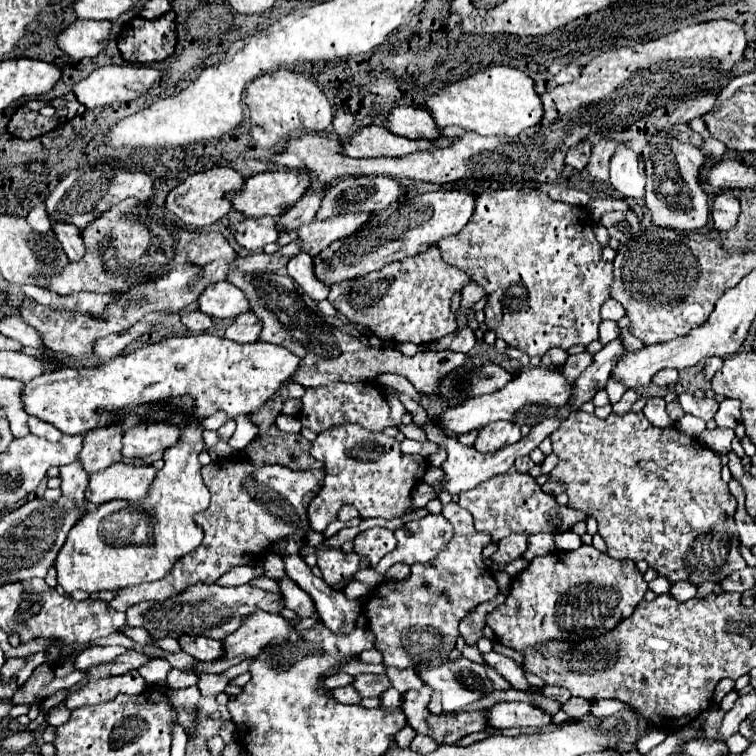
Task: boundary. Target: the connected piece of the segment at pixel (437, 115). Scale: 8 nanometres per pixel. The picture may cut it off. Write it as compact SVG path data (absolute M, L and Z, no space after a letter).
M485 68L481 72L443 86L439 92L431 94L425 100L425 108L431 112L439 128L459 126L463 130L473 130L481 136L517 136L521 130L537 124L543 116L541 98L535 94L533 86L533 80L517 68Z

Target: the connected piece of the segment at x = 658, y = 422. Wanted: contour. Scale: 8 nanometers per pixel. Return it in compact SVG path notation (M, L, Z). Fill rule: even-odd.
M649 398L647 406L643 408L643 414L647 416L647 420L653 424L653 426L671 426L671 420L665 412L665 400L663 398Z

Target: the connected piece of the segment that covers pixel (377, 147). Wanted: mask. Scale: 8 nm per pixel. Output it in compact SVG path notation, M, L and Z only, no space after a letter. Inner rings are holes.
M385 126L359 128L349 140L343 142L343 152L353 158L381 158L381 156L405 156L417 150L437 148L429 140L409 140L393 136Z

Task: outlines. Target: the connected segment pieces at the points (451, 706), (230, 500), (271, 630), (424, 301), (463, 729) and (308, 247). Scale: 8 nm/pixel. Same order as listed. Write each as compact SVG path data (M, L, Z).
M463 656L459 660L445 660L439 666L417 670L417 676L425 686L441 692L443 712L459 710L491 692L491 680L487 678L485 668Z
M229 460L229 470L223 464L213 462L201 468L203 482L211 492L211 504L205 512L195 516L195 522L203 528L205 538L199 548L185 554L181 560L173 564L169 576L157 582L145 582L137 586L121 588L107 606L111 610L127 612L127 608L143 602L163 602L173 598L177 592L189 588L189 584L217 582L225 572L235 566L251 564L261 560L267 546L279 542L281 538L291 536L297 528L309 532L307 512L303 508L303 496L311 490L319 488L319 482L325 478L325 472L309 470L309 472L293 472L289 468L279 466L261 466L253 468L249 462L233 462Z
M257 612L249 616L243 626L223 638L223 656L213 662L197 662L193 668L195 672L207 672L207 674L221 674L229 670L231 666L257 656L259 648L265 648L269 640L283 640L283 636L289 636L289 628L295 624L285 620L281 614L269 614L269 612Z
M433 246L425 254L397 260L377 272L369 272L367 276L337 282L331 286L327 300L335 310L343 312L349 320L363 324L381 340L413 344L437 342L457 330L457 320L451 314L449 300L455 290L469 282L465 272L445 264L439 254L439 248Z
M425 686L421 690L409 690L407 694L403 694L401 708L407 716L409 726L417 734L425 734L433 738L437 744L455 744L463 736L471 732L479 732L487 726L485 710L461 712L461 714L439 714L439 716L429 714L427 702L431 694L433 692L429 692L429 688Z
M357 212L357 214L339 214L327 220L313 220L309 224L301 224L297 228L301 250L315 258L331 242L357 234L369 220L373 220L373 216L375 214L371 212Z

